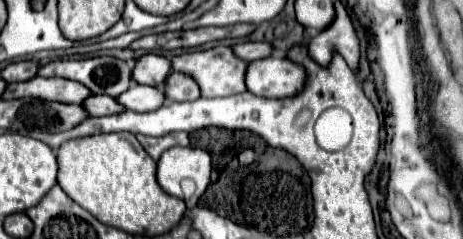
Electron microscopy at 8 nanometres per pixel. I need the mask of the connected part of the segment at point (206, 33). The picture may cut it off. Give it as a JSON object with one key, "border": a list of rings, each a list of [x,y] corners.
{"border":[[[237,23],[229,27],[203,27],[203,29],[193,29],[193,31],[173,31],[173,33],[163,33],[159,37],[147,35],[137,39],[131,49],[145,49],[145,51],[155,51],[155,49],[189,49],[189,47],[199,47],[209,41],[219,41],[219,39],[237,39],[251,35],[257,27],[249,23]]]}

